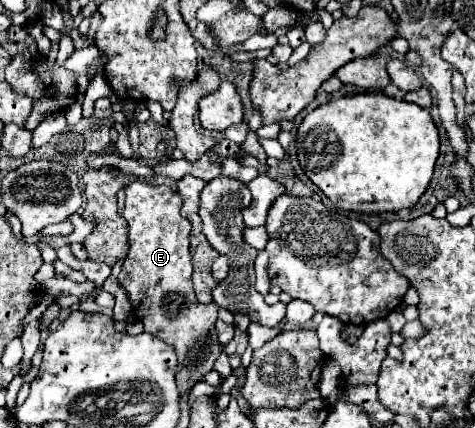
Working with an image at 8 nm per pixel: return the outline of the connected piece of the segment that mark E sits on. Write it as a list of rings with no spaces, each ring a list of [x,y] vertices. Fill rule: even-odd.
[[[134,182],[134,186],[125,188],[125,206],[122,216],[126,218],[130,226],[130,252],[126,260],[122,262],[122,270],[118,274],[120,284],[128,290],[134,318],[144,324],[144,330],[162,338],[164,342],[170,342],[178,350],[180,360],[180,374],[178,374],[178,386],[180,394],[186,394],[198,380],[204,378],[206,372],[212,370],[214,360],[220,356],[220,346],[214,336],[214,322],[218,318],[218,306],[216,304],[200,304],[192,288],[192,254],[190,254],[190,222],[180,214],[182,198],[176,192],[176,188],[170,186],[146,186],[144,182]]]

